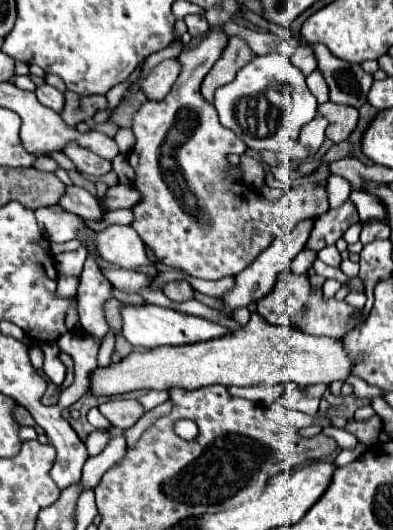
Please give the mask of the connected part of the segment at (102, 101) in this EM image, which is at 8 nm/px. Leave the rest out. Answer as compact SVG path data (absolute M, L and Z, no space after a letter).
M66 91L64 97L66 97L66 105L60 111L60 117L70 127L76 127L80 121L92 119L96 111L106 109L106 97L100 97L100 95L78 95L78 93Z

